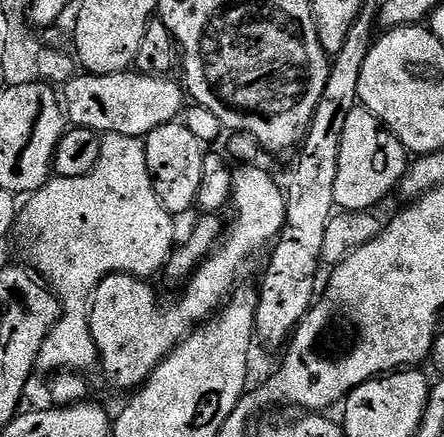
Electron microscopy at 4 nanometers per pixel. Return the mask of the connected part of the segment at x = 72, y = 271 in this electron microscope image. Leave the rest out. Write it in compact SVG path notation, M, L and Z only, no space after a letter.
M108 133L102 137L102 146L100 147L100 159L96 159L96 163L92 167L92 171L83 177L59 177L47 181L43 189L29 194L30 201L21 206L18 214L18 223L16 226L16 237L26 241L26 257L29 268L35 274L44 278L45 284L49 286L58 302L62 304L62 315L57 323L52 327L52 331L48 335L48 339L44 339L44 347L40 347L40 355L38 356L38 369L41 372L50 373L49 375L57 375L63 371L86 371L82 369L90 369L99 364L100 358L98 348L92 339L92 331L90 330L90 302L94 300L94 292L98 284L108 275L113 273L127 273L133 277L141 277L150 279L153 273L161 274L165 270L166 262L170 260L170 254L176 248L176 240L174 241L174 221L175 218L160 203L160 199L154 190L152 183L152 175L148 171L148 159L146 158L146 142L140 137L129 137L128 135L116 135Z

